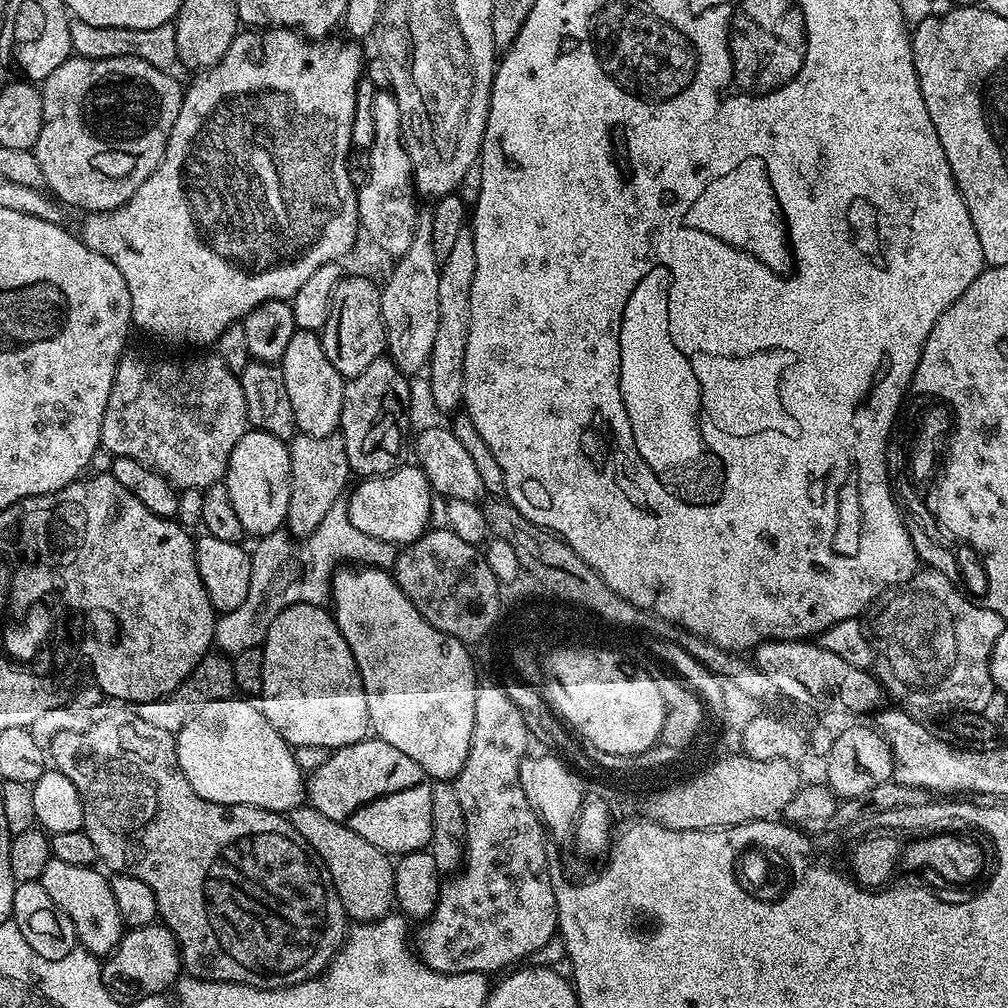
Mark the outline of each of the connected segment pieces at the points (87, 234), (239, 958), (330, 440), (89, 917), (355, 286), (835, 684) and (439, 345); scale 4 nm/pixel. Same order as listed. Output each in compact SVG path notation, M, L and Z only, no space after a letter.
M265 28L263 30L240 30L237 31L236 37L230 42L230 46L226 50L224 57L214 65L214 67L201 71L200 76L192 85L187 85L184 93L184 101L178 110L178 122L174 122L174 130L170 130L170 138L166 142L166 150L162 162L154 170L154 174L150 174L150 178L146 178L146 182L142 184L139 190L134 194L134 198L130 198L123 208L115 208L109 212L93 212L85 215L84 232L82 231L82 239L87 248L93 248L98 254L102 254L106 258L110 258L110 262L114 262L114 266L118 266L118 270L122 270L122 278L126 278L126 286L130 290L130 302L132 303L132 323L138 329L144 332L153 332L156 336L165 336L168 340L177 340L180 344L208 344L215 345L220 339L224 329L229 328L231 324L243 321L250 310L254 310L262 302L267 300L288 300L298 290L298 286L302 286L302 282L306 282L306 278L310 278L310 274L314 274L314 270L318 270L318 266L326 266L326 262L331 260L339 261L340 256L347 257L352 250L352 243L356 241L358 229L360 228L360 215L356 209L356 193L357 189L353 188L350 178L348 177L347 158L349 153L349 145L352 144L352 127L354 126L354 106L356 105L356 85L361 79L362 73L366 68L366 56L360 53L359 43L348 42L345 48L323 48L323 43L309 42L299 32L291 28Z
M134 714L128 716L108 716L81 732L60 732L50 744L50 760L55 771L66 774L70 782L78 790L84 807L83 832L94 842L97 857L104 860L105 869L112 868L113 873L130 874L134 878L142 878L150 890L154 890L156 911L165 928L169 928L180 945L180 962L183 971L197 980L217 980L219 984L249 984L252 988L289 988L295 984L303 984L306 980L315 980L320 973L336 959L336 953L344 947L345 939L350 931L350 917L344 913L342 902L332 885L332 879L325 872L320 857L315 850L294 830L291 819L279 812L271 812L265 808L255 808L249 804L219 804L210 802L199 796L190 786L186 774L182 774L182 766L176 753L176 737L171 732L142 722Z
M297 434L290 441L288 453L292 485L286 528L293 537L303 538L318 530L318 525L322 522L322 518L326 518L330 506L341 503L349 487L350 469L346 458L346 440L339 434L326 438Z
M52 860L46 866L38 883L54 898L54 902L74 922L79 947L93 952L97 958L107 958L120 944L125 934L122 914L118 914L118 902L114 902L114 890L109 877L95 867L69 866L66 862Z
M355 274L345 275L334 290L330 314L320 341L326 350L326 358L334 362L334 370L338 370L345 378L362 374L362 370L366 370L370 362L385 355L385 331L380 295L381 289L377 281Z
M767 640L754 650L754 662L764 673L769 685L777 688L788 700L796 704L805 704L808 708L817 708L820 712L832 712L841 708L844 712L875 713L886 700L886 693L880 687L880 681L871 671L850 666L850 662L830 654L818 642L803 640Z
M465 226L458 230L458 239L454 241L450 254L442 261L438 278L438 328L434 334L433 349L430 350L426 375L428 374L427 391L434 394L438 410L443 414L455 413L461 407L464 398L464 367L466 366L466 342L470 334L470 286L474 286L474 270L476 259L474 258L474 234L471 227Z

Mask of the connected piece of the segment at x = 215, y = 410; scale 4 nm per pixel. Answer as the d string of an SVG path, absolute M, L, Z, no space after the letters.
M219 354L196 356L175 364L172 360L139 360L125 355L116 367L112 393L102 418L100 448L109 452L109 457L132 458L142 466L165 476L177 490L186 488L206 489L225 479L230 454L244 433L249 431L246 414L246 398L240 377L226 366Z

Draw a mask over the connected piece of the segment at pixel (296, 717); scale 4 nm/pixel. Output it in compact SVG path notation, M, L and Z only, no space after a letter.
M295 604L286 610L282 610L282 614L278 614L274 618L274 622L264 639L262 649L264 651L264 661L262 662L262 688L258 695L258 707L270 722L270 726L274 726L274 730L278 730L280 737L289 746L295 746L296 748L301 748L302 746L322 746L329 750L335 750L337 748L345 748L347 744L358 742L369 735L370 725L368 723L366 694L360 681L358 666L354 662L354 654L350 650L346 638L342 638L342 630L338 630L336 617L332 615L327 607L319 604Z

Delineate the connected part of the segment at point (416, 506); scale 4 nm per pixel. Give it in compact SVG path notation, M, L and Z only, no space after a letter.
M401 466L387 476L361 479L360 485L347 493L350 522L354 522L362 534L370 534L370 538L378 538L387 544L407 546L429 531L434 491L419 466L408 467Z

